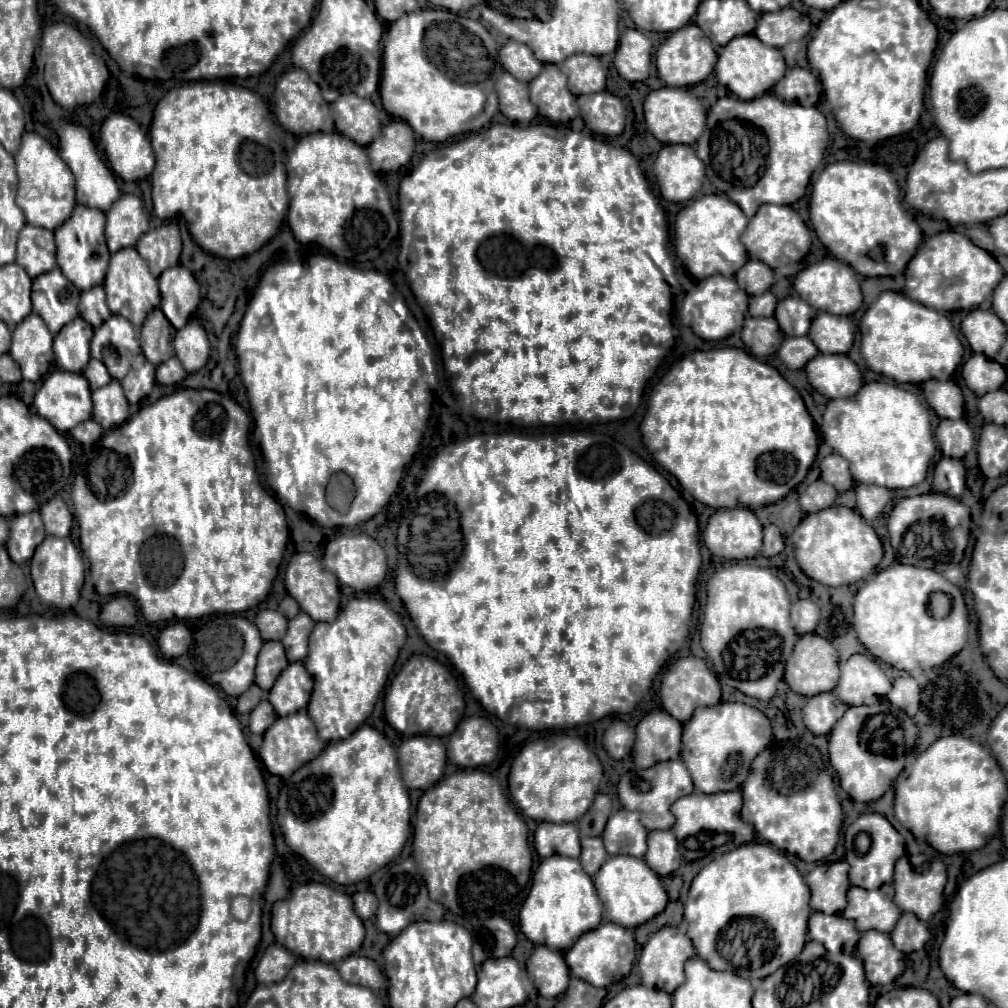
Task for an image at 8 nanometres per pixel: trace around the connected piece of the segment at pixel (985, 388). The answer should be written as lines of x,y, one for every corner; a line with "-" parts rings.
975,354
963,364
961,376
969,390
973,390
977,396
999,390
1007,378
1003,366
997,364
995,360
989,360
983,354

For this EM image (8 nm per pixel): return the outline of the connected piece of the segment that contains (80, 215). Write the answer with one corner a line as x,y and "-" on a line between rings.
77,204
75,212
55,230
55,244
57,244
57,266
61,272
79,288
87,290
95,284
101,284
107,272
109,264
109,250
103,236
105,228
105,212
99,212
97,208
87,208

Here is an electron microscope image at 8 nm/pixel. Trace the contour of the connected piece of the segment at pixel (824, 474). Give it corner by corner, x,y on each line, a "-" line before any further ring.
829,454
819,464
819,468
821,468
821,480
835,486
839,492
851,490
855,486
855,480
853,480
853,476
849,472
849,464
839,454

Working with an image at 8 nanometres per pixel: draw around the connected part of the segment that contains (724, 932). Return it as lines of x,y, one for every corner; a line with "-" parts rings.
749,842
707,864
693,880
685,902
687,936
697,954
715,970
729,970
741,978
765,978
793,960
807,942
809,888
783,852
769,844

